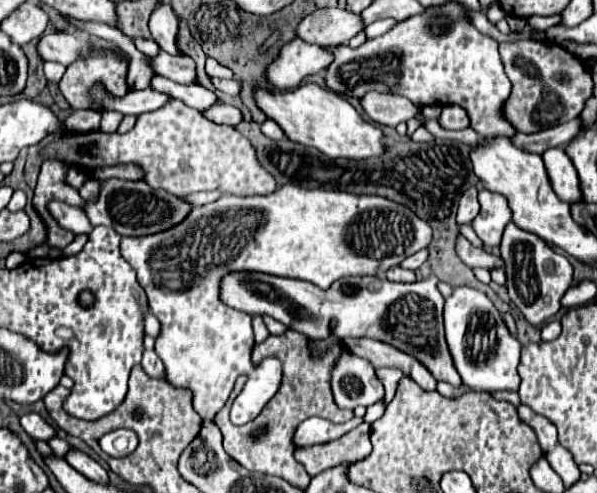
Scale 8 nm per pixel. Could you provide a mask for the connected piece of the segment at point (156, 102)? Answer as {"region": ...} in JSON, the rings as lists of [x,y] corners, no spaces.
{"region":[[[97,84],[91,90],[95,102],[99,102],[105,110],[117,110],[121,114],[145,114],[145,112],[155,112],[157,108],[163,108],[169,102],[169,96],[161,94],[161,92],[153,92],[151,88],[145,90],[129,90],[123,98],[115,98],[109,96],[101,84]]]}

